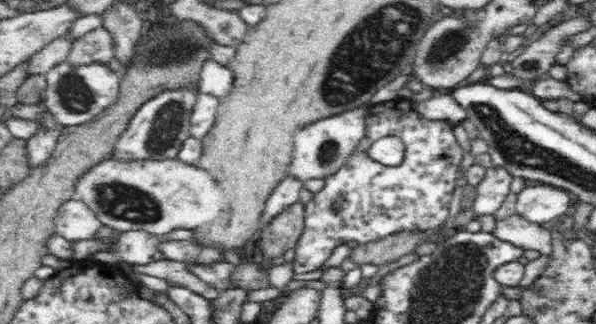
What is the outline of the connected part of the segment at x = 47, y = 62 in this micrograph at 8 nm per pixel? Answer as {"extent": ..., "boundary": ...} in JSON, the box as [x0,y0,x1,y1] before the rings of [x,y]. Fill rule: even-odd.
{"extent":[26,35,75,76],"boundary":[[[64,35],[61,38],[54,39],[48,43],[41,51],[34,53],[26,65],[28,75],[43,75],[45,76],[49,69],[53,69],[62,62],[65,62],[68,53],[70,52],[72,43],[75,41],[74,37]]]}

